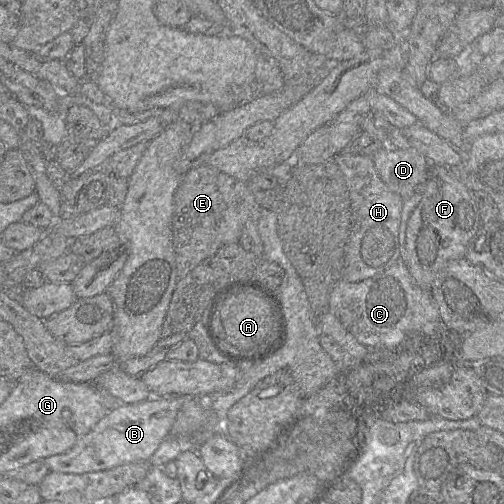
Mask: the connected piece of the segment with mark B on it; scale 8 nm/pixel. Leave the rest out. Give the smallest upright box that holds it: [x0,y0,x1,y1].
[38,394,184,474]

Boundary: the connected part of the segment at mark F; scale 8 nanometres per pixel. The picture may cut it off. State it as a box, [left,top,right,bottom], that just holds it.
[401,164,480,293]

